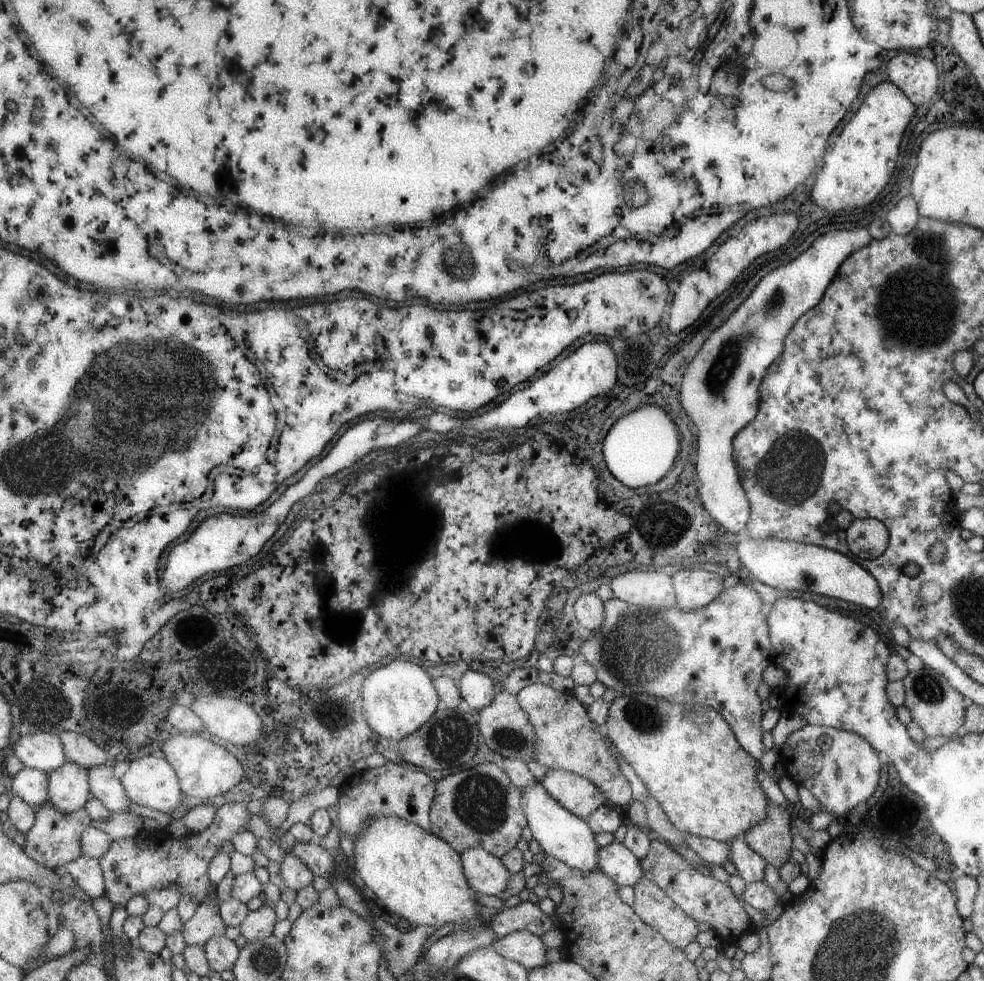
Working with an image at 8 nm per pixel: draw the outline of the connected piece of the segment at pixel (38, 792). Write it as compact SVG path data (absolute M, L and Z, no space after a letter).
M23 767L11 776L10 792L32 807L38 808L47 801L47 773Z

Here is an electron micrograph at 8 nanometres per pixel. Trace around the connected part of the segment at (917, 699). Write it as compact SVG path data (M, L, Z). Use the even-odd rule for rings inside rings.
M924 666L920 670L905 674L901 684L905 688L903 705L909 710L911 720L921 729L925 738L949 738L963 728L964 707L967 702L962 694L949 686L949 682L941 674Z

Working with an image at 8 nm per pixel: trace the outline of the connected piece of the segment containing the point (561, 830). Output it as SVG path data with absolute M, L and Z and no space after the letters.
M535 782L535 784L519 790L519 792L523 796L523 808L521 810L523 810L523 816L527 820L526 825L544 854L560 860L569 868L584 873L598 870L597 850L600 847L595 843L594 833L589 830L584 819L565 810L556 800L553 800L540 782Z

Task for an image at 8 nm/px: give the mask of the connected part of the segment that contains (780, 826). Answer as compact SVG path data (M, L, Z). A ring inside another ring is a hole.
M767 800L765 820L743 832L744 842L761 856L766 864L778 869L789 859L791 852L790 820L787 808L779 808L771 800Z

